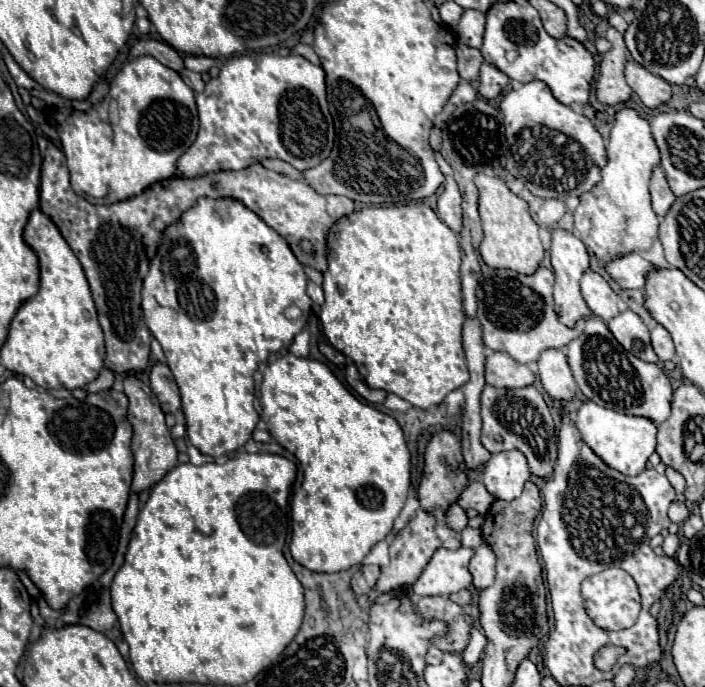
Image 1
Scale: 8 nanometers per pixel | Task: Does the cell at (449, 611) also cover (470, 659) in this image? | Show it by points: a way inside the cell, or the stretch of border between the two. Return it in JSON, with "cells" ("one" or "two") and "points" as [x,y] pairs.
{"cells":"two","points":[[461,655],[463,653],[463,650],[465,649],[465,646],[467,645],[467,642],[469,641],[470,629],[474,621]]}

